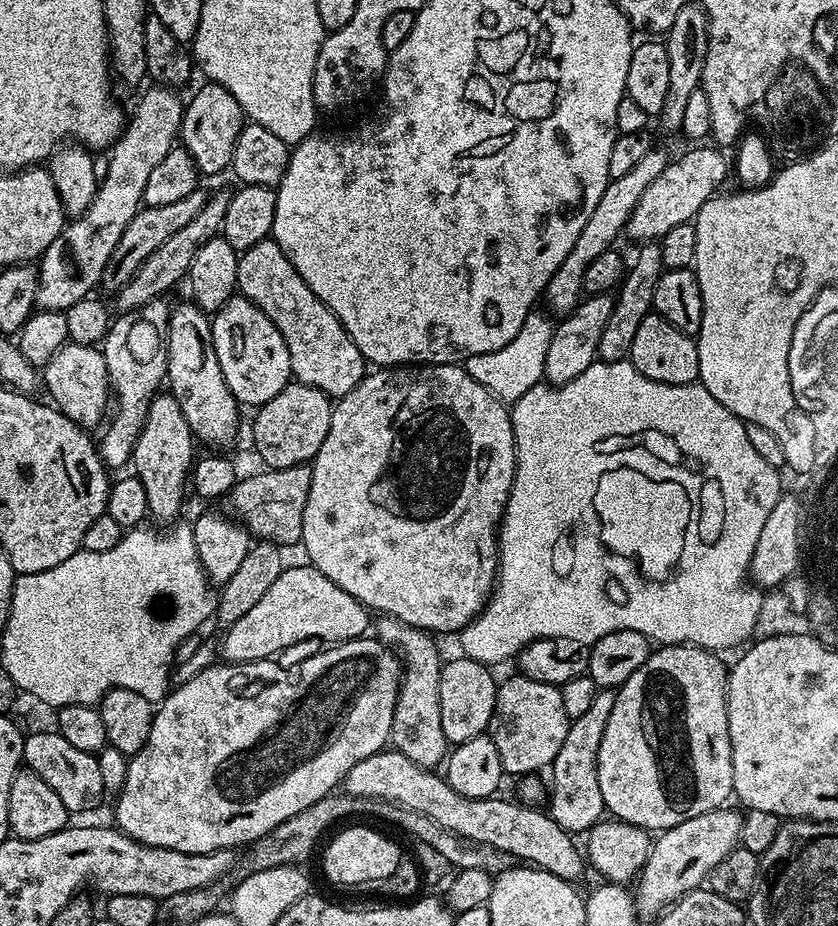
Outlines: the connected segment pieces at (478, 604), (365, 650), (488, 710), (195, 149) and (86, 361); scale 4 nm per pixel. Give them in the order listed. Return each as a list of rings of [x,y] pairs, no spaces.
[[[429,364],[427,366],[384,366],[372,370],[350,390],[350,394],[335,401],[330,418],[330,434],[322,442],[322,450],[310,462],[312,481],[310,498],[306,498],[306,510],[302,514],[300,544],[311,564],[334,586],[342,586],[346,594],[360,601],[365,608],[376,614],[393,616],[403,624],[409,624],[423,632],[459,633],[461,628],[479,616],[488,605],[488,598],[498,579],[498,533],[500,520],[504,517],[506,502],[516,473],[516,447],[509,409],[501,400],[495,400],[474,378],[467,367],[460,364]]]
[[[361,638],[346,640],[324,646],[321,652],[308,656],[293,672],[280,676],[276,680],[275,659],[248,660],[245,664],[230,664],[217,662],[211,664],[202,674],[194,674],[190,682],[175,685],[172,693],[159,701],[152,717],[150,738],[146,738],[146,746],[132,755],[126,770],[126,782],[115,797],[116,820],[115,827],[134,838],[139,844],[149,844],[155,848],[182,850],[190,854],[206,854],[223,848],[239,849],[241,846],[253,844],[268,832],[273,832],[282,822],[294,818],[302,810],[314,806],[323,796],[333,795],[343,785],[346,774],[358,766],[366,758],[385,751],[392,734],[394,722],[394,706],[400,693],[400,678],[402,675],[402,660],[393,649],[382,643],[379,638]]]
[[[459,658],[443,665],[440,669],[440,701],[442,702],[442,734],[446,734],[449,745],[455,746],[475,736],[487,733],[488,723],[494,714],[494,702],[498,687],[497,677],[492,677],[493,669],[477,660]]]
[[[211,82],[201,83],[201,88],[184,106],[184,117],[180,123],[179,143],[194,158],[197,173],[212,176],[229,167],[234,154],[234,142],[238,142],[238,134],[243,130],[246,117],[242,106],[238,106],[238,98],[226,90],[226,86],[218,86]]]
[[[71,342],[65,344],[63,348],[58,350],[58,354],[54,354],[54,358],[50,358],[48,364],[43,365],[42,384],[45,389],[48,387],[48,392],[52,395],[50,397],[51,403],[60,409],[60,413],[85,430],[95,429],[100,421],[105,419],[106,413],[109,411],[110,389],[106,374],[106,358],[99,347]]]

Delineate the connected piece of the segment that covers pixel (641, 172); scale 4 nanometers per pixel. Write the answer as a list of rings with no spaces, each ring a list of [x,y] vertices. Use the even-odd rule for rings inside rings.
[[[672,144],[666,145],[665,148],[654,146],[627,174],[622,174],[622,178],[609,180],[606,190],[602,190],[602,198],[598,198],[598,206],[594,206],[586,226],[582,226],[582,234],[578,234],[574,250],[566,254],[566,262],[562,262],[562,266],[558,266],[558,270],[550,278],[546,300],[548,296],[548,304],[554,311],[567,314],[576,309],[582,299],[584,275],[590,262],[594,262],[598,254],[609,251],[615,245],[612,243],[625,231],[630,214],[634,206],[638,206],[638,198],[642,198],[646,186],[650,186],[650,182],[654,182],[654,178],[658,178],[658,174],[662,174],[662,170],[666,170],[666,166],[670,166],[677,155],[678,148]]]

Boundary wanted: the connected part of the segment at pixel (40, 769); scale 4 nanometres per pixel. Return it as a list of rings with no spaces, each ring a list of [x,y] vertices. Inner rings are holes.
[[[60,732],[27,733],[24,738],[23,763],[27,771],[38,774],[38,778],[42,778],[42,782],[46,782],[46,786],[50,786],[58,798],[62,798],[62,806],[66,806],[69,813],[88,812],[106,799],[96,756],[77,750],[71,742],[62,738]]]

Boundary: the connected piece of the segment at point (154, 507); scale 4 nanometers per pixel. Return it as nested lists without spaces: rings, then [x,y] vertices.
[[[170,394],[153,396],[152,401],[148,403],[148,413],[144,416],[144,425],[136,439],[136,445],[132,451],[130,461],[131,467],[136,467],[133,468],[134,475],[142,482],[142,486],[146,486],[146,502],[153,521],[156,519],[172,522],[179,517],[176,515],[179,514],[180,507],[184,504],[184,488],[186,492],[186,485],[189,483],[194,463],[192,444],[194,445],[194,437],[186,418],[182,414],[182,410],[178,406],[178,402]]]

